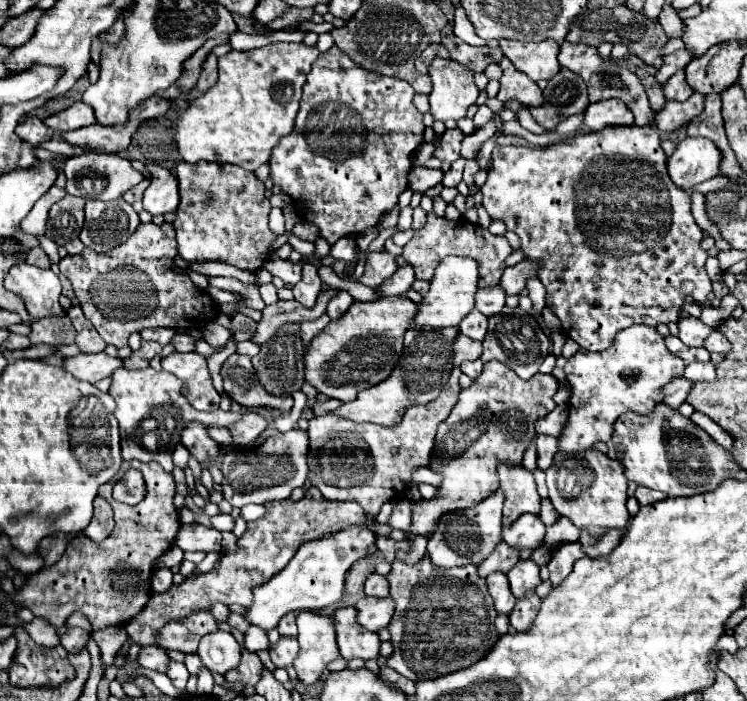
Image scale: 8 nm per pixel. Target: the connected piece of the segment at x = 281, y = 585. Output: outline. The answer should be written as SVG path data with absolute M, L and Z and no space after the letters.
M369 525L361 527L349 527L343 529L331 537L317 539L317 541L307 541L299 547L295 557L287 563L281 573L253 589L253 605L247 609L245 619L251 625L263 627L263 629L273 629L279 619L289 613L301 613L301 611L319 611L321 607L333 605L341 599L343 595L343 581L347 569L365 555L367 547L375 543L375 535Z

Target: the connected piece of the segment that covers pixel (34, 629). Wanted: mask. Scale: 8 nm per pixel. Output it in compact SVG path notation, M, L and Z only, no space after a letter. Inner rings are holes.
M35 617L31 623L25 625L25 629L37 645L43 645L43 647L57 647L59 645L57 629L51 627L49 621L45 621L43 617Z

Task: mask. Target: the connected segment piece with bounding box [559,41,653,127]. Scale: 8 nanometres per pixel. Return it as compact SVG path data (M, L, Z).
M561 43L561 53L559 53L559 63L561 67L571 69L573 73L577 73L585 85L587 85L587 97L591 103L603 101L603 99L621 99L625 101L625 105L633 111L635 115L635 125L643 127L643 125L651 125L653 123L653 111L649 107L647 95L645 95L645 87L641 85L641 81L637 79L637 75L633 71L629 71L627 67L619 65L613 59L601 59L597 53L597 47L589 47L589 45L573 45L573 43Z

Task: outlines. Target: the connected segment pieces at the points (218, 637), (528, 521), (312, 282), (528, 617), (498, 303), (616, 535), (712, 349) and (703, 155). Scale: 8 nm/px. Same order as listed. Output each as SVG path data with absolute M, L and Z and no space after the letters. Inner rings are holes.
M215 631L201 639L197 655L211 673L225 675L229 669L235 669L239 665L241 645L235 641L231 633Z
M525 513L513 523L513 527L503 529L501 537L507 545L519 547L519 549L525 549L525 547L535 549L541 543L541 539L545 537L545 525L539 519L539 515Z
M307 263L307 265L303 267L303 277L301 277L301 281L293 285L293 295L295 295L295 299L297 299L301 305L313 307L321 291L323 291L323 285L321 285L321 279L319 279L319 275L317 275L317 267L311 265L311 263Z
M527 593L523 599L517 601L513 613L509 613L509 621L517 631L527 631L533 625L535 613L541 605L541 599L535 593Z
M499 285L497 287L487 287L487 289L479 289L477 297L475 297L475 307L485 317L501 313L503 307L505 307L505 293L503 293L503 289Z
M609 529L603 537L591 539L591 537L587 535L587 531L581 531L579 543L581 543L581 547L585 549L585 555L587 555L587 557L597 559L597 557L601 557L601 555L609 555L609 553L615 549L615 545L617 545L617 541L621 539L623 533L625 533L623 529Z
M713 331L707 339L705 339L705 345L703 345L709 353L729 353L731 351L731 343L719 333L719 331Z
M685 137L667 159L673 183L685 191L691 191L695 185L719 175L719 165L721 151L705 137Z

